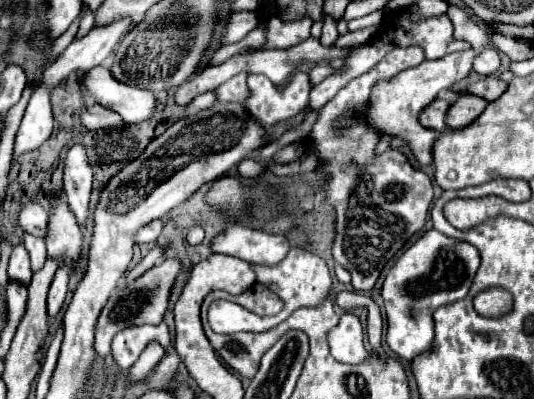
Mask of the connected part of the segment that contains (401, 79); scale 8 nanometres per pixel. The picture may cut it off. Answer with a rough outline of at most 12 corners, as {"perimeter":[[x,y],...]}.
{"perimeter":[[456,51],[374,87],[366,119],[432,163],[438,133],[418,113],[470,75],[476,53]]}

